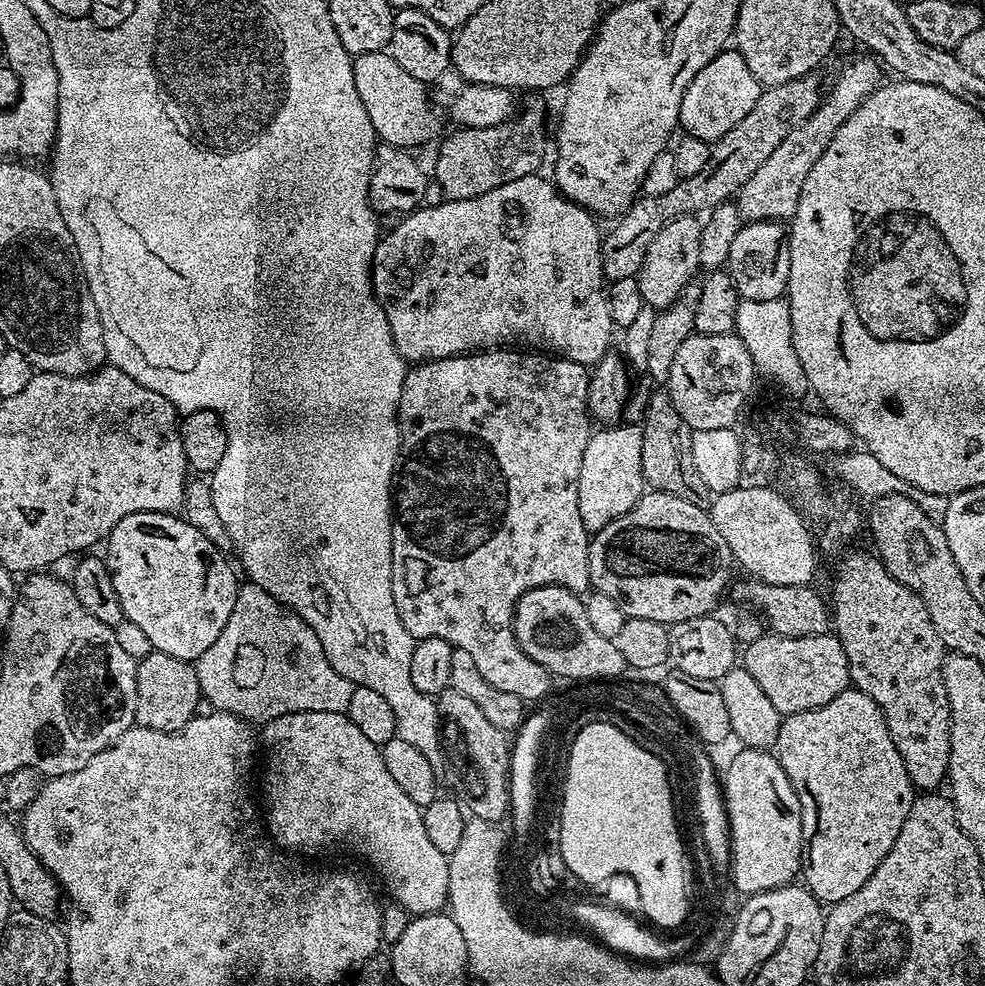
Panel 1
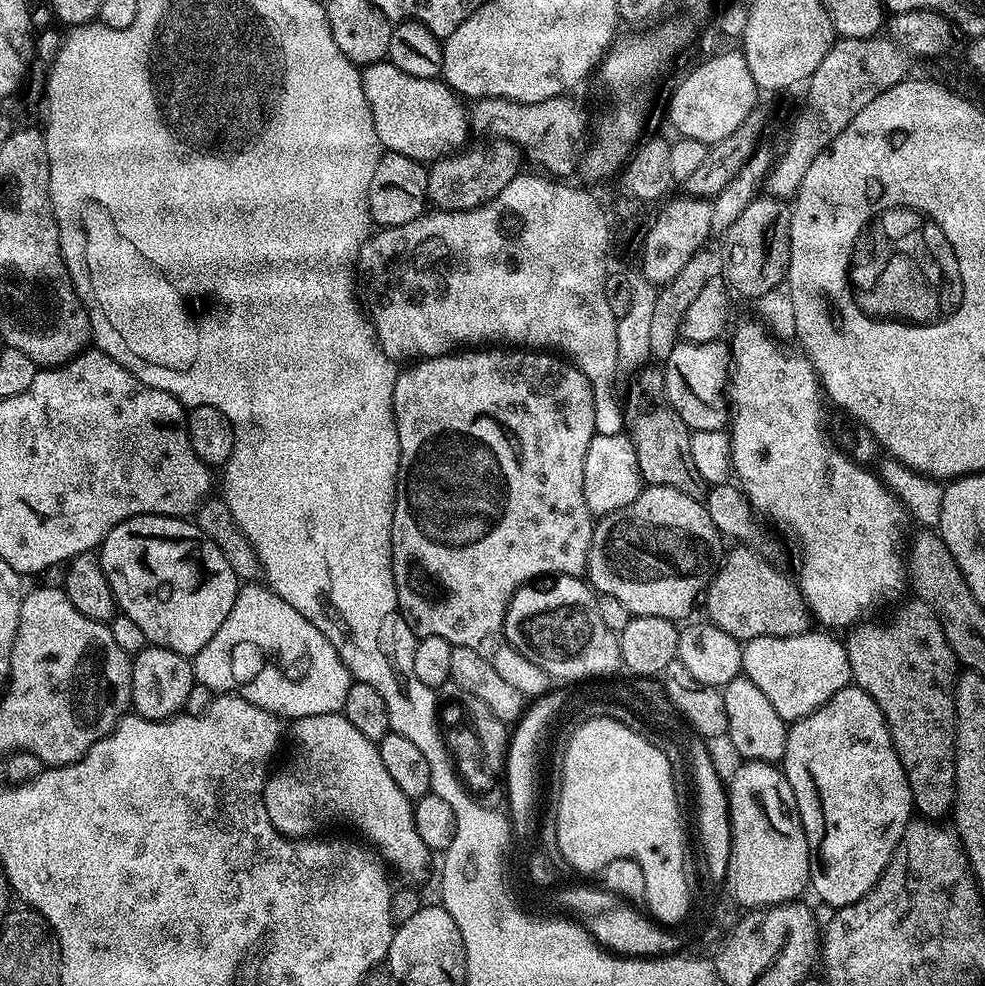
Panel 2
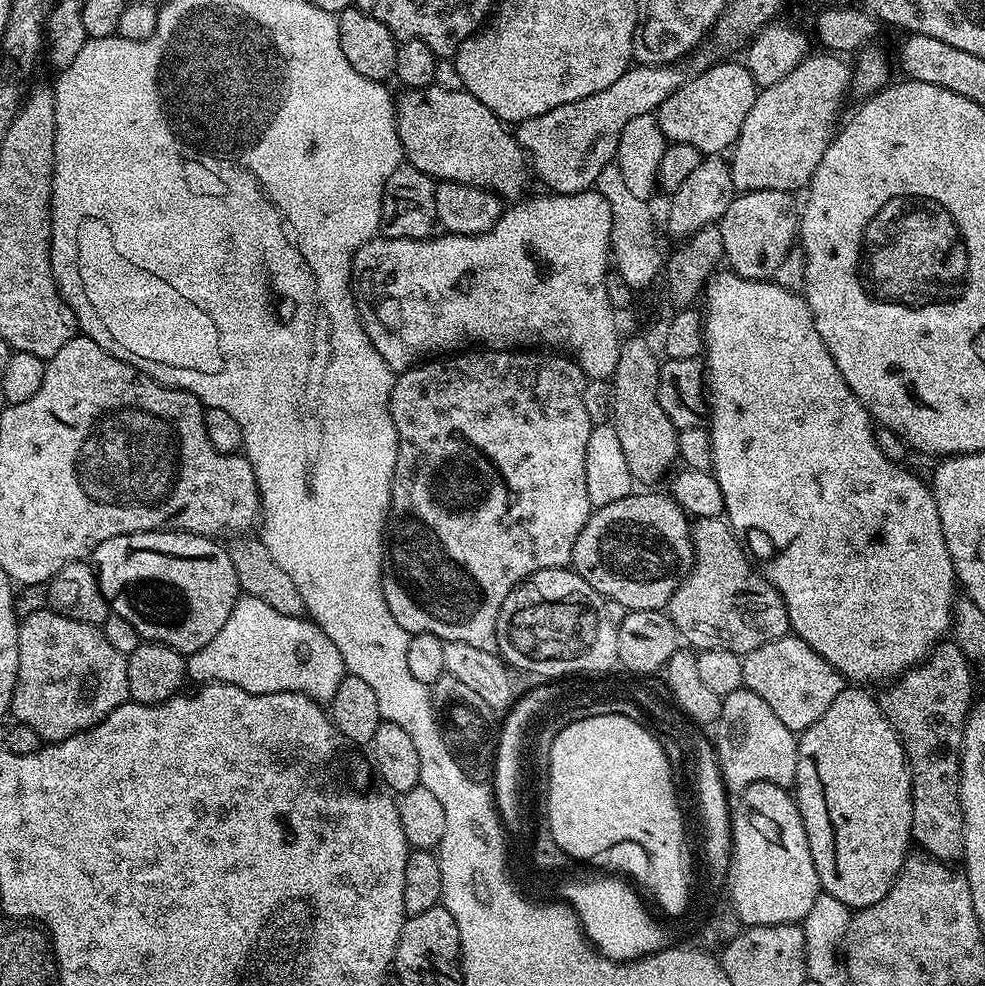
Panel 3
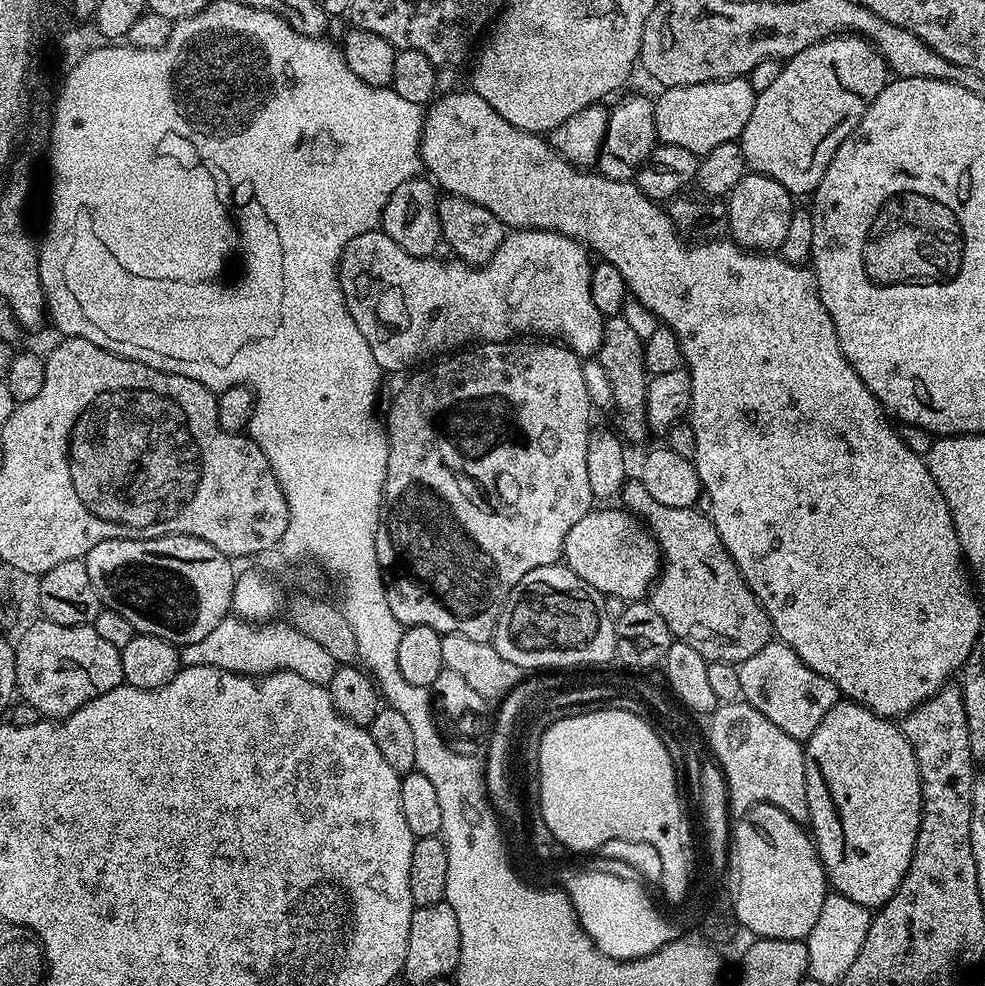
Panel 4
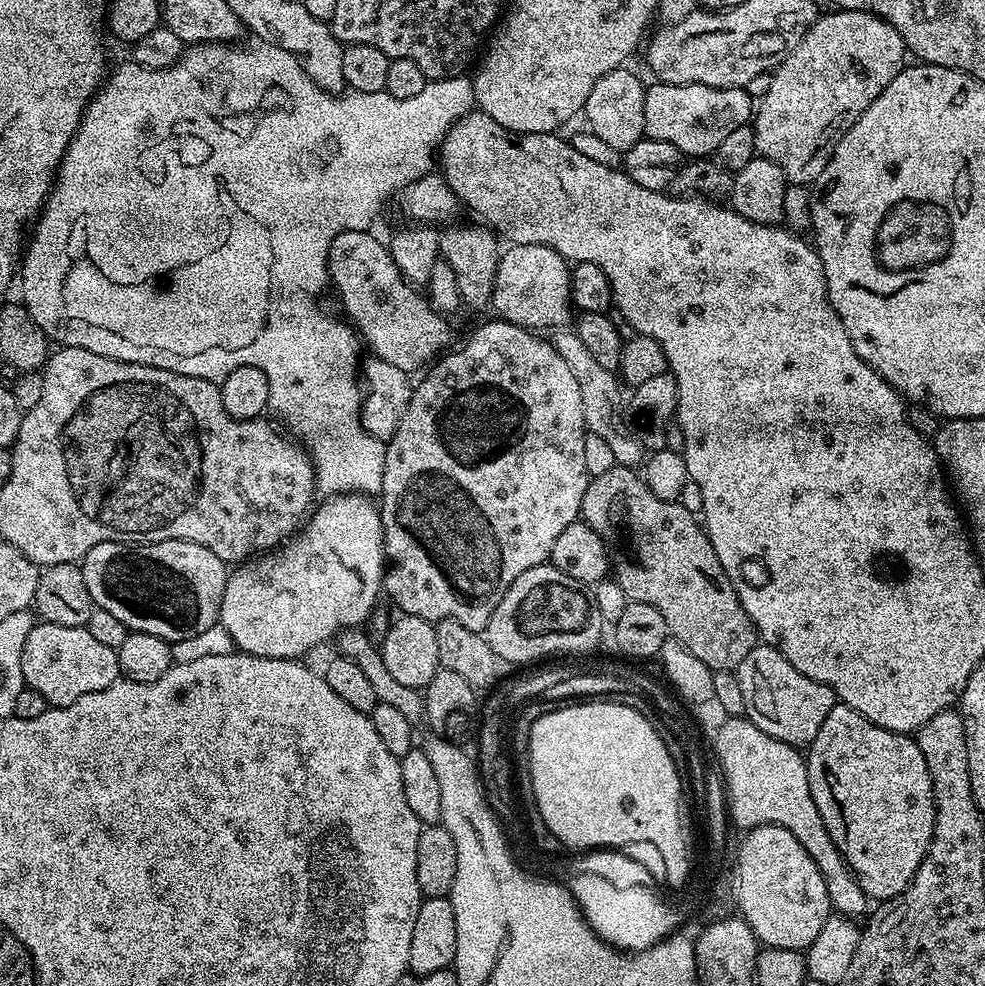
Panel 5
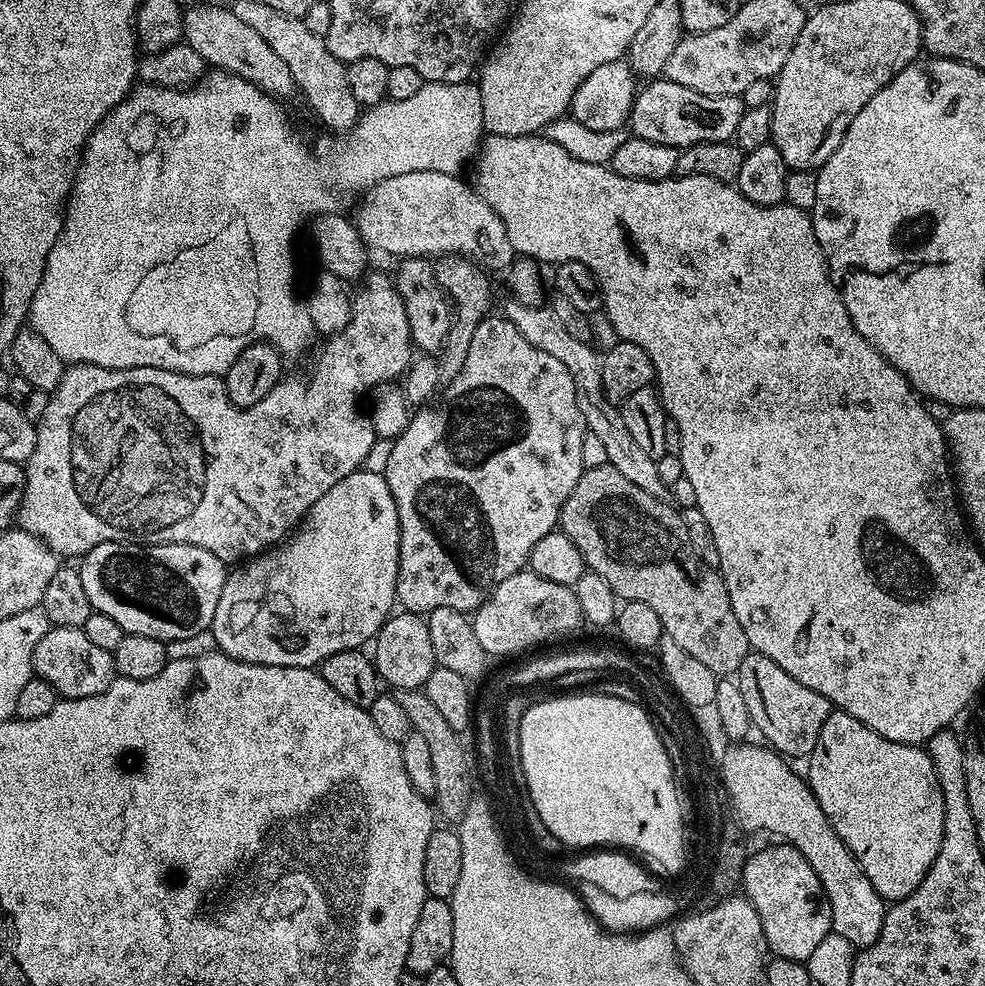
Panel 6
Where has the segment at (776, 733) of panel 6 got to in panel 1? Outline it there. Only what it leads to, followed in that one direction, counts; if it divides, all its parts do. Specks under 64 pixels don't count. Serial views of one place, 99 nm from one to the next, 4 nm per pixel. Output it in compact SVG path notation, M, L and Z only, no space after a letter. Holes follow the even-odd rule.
M763 634L743 649L742 667L762 686L762 694L770 698L774 710L782 714L826 706L830 698L842 694L850 684L846 650L842 650L842 642L834 634L806 638Z

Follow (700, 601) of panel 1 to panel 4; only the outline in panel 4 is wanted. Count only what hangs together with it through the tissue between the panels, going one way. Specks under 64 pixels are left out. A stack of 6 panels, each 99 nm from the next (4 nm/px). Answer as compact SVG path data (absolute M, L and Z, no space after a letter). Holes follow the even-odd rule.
M593 507L566 534L563 563L582 582L594 586L605 598L617 596L620 602L640 602L649 595L662 571L662 553L656 537L633 513L620 508Z

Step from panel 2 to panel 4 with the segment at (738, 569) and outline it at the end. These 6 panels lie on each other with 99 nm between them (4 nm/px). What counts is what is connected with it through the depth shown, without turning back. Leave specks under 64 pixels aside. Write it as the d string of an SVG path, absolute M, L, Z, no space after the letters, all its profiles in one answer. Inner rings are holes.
M632 478L625 483L622 489L623 503L627 511L635 514L646 525L649 532L656 537L662 553L662 571L650 592L650 603L658 614L662 614L662 622L666 622L675 639L686 642L698 650L704 659L725 660L728 664L739 665L750 654L758 654L762 646L773 643L772 620L766 610L758 602L758 598L750 590L750 586L742 578L734 558L722 546L722 538L712 524L711 515L699 512L699 507L670 509L659 505L650 498L646 487L640 484L639 479Z

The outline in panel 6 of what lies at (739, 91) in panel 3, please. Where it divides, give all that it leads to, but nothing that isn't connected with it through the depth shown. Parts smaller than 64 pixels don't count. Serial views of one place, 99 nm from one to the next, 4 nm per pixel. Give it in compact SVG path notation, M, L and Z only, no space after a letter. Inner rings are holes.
M656 78L645 84L648 85L637 91L632 104L631 135L646 142L662 142L677 150L702 142L731 141L735 137L745 110L741 97L698 94L698 90L678 86L678 82L670 82L667 78Z

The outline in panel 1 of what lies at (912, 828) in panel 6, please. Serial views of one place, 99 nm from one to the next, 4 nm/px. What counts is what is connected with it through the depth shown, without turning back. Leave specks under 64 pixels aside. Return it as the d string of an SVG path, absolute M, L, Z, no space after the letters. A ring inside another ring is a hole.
M849 686L842 694L830 698L826 706L785 715L780 721L774 755L798 794L800 817L804 820L805 833L810 834L806 840L803 883L825 905L842 902L854 890L862 890L866 878L878 870L878 862L890 854L890 846L894 846L914 799L902 754L898 754L894 738L890 738L886 718L882 718L882 710L878 710L874 698Z

